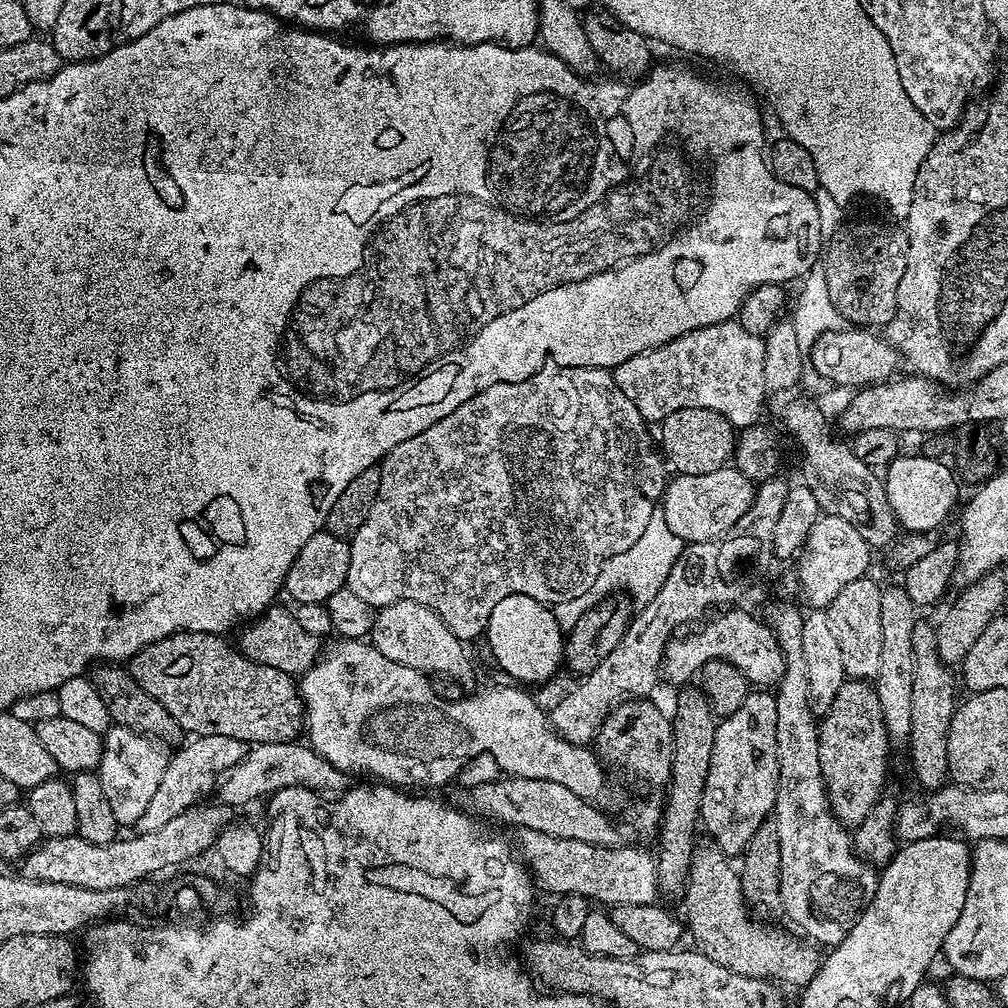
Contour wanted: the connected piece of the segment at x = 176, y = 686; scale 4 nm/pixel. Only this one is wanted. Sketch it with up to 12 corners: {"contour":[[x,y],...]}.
{"contour":[[175,631],[128,675],[193,737],[305,731],[293,677]]}

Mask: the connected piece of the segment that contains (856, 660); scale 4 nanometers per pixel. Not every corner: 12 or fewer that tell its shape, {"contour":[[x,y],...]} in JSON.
{"contour":[[850,582],[826,609],[845,677],[875,681],[882,588]]}

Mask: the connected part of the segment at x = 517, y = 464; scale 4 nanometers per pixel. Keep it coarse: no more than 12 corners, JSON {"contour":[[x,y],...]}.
{"contour":[[607,368],[394,446],[346,586],[471,642],[585,596],[663,497]]}

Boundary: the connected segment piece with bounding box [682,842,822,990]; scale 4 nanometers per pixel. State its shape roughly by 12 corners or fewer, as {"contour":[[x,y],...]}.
{"contour":[[717,844],[692,854],[695,947],[734,974],[812,981],[821,949],[753,915]]}

